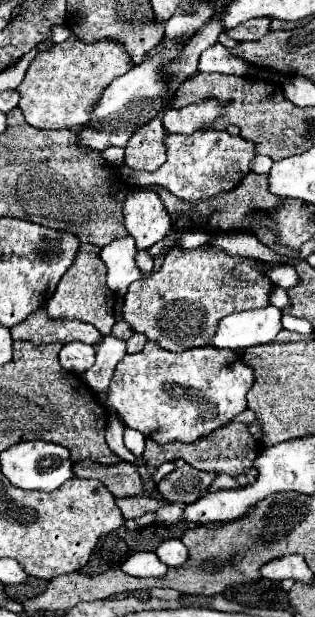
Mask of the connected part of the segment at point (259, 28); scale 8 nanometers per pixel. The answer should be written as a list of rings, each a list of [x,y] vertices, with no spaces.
[[[252,18],[248,22],[242,22],[236,28],[226,30],[226,34],[238,42],[242,40],[260,40],[264,34],[270,32],[270,18]]]

